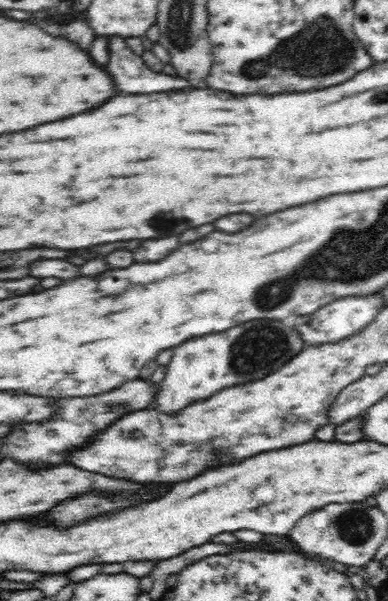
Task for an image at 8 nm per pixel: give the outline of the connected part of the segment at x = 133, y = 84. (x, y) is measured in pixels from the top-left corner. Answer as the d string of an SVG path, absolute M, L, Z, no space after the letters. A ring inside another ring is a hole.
M118 35L107 36L108 64L106 72L110 74L114 88L126 94L150 94L184 88L190 82L178 80L172 76L152 74L144 58L137 55L128 45L126 38Z

